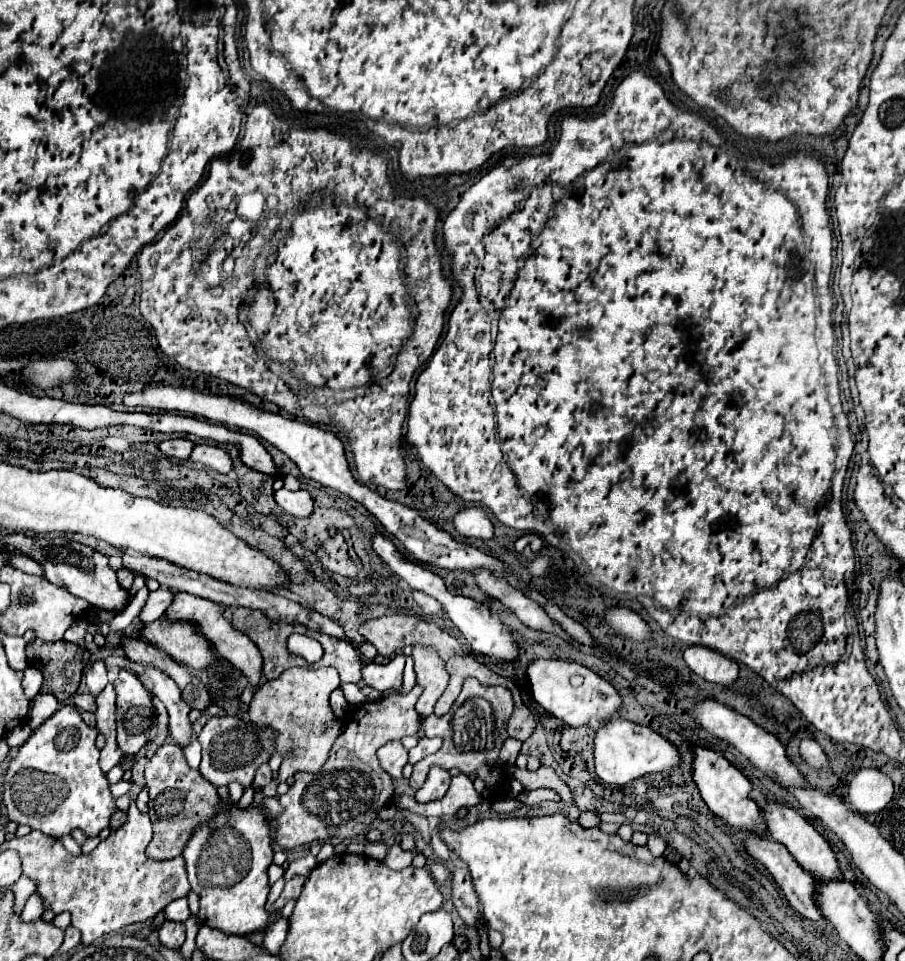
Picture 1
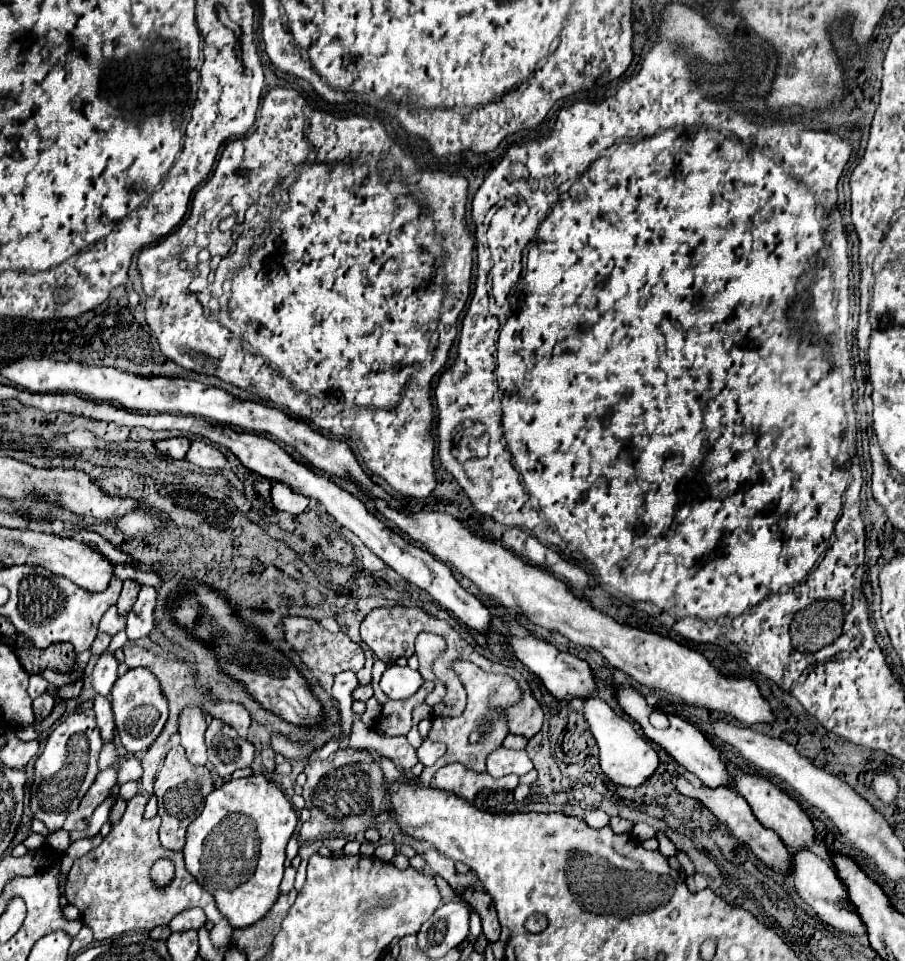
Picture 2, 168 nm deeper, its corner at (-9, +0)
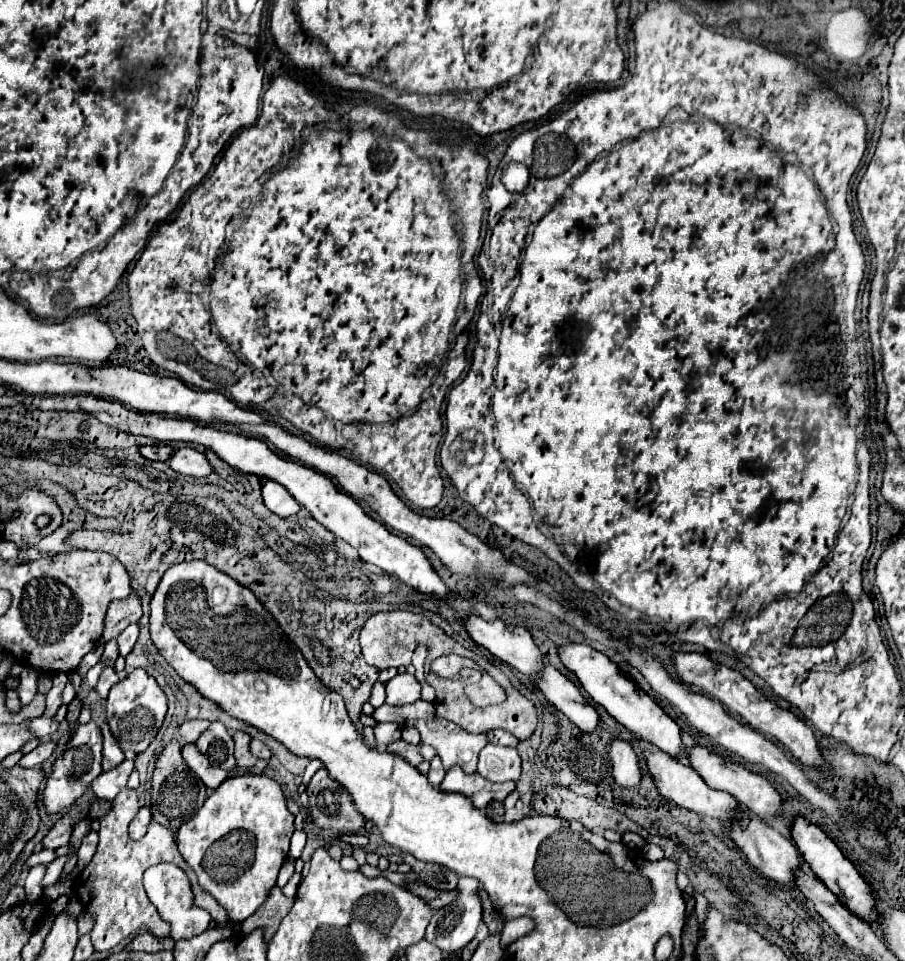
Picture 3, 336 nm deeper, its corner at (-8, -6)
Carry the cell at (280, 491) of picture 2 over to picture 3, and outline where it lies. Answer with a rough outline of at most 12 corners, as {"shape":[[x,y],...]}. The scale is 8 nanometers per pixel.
{"shape":[[273,480],[263,484],[263,502],[281,518],[297,516],[297,500]]}

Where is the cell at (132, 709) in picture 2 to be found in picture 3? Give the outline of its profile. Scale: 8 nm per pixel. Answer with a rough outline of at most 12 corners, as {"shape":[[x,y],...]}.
{"shape":[[143,668],[107,696],[107,722],[123,752],[149,748],[167,696]]}

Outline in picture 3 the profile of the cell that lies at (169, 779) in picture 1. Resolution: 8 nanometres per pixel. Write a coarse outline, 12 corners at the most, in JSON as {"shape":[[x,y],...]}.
{"shape":[[169,742],[151,778],[153,820],[177,832],[207,798]]}

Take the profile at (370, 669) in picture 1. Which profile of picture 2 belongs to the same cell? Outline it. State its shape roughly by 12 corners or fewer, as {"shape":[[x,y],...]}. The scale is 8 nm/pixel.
{"shape":[[388,666],[380,688],[392,700],[410,698],[422,676],[408,666]]}

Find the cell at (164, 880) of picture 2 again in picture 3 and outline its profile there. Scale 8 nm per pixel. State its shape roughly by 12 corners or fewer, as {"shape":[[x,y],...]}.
{"shape":[[179,866],[145,870],[149,900],[173,940],[209,928],[209,912],[193,906]]}

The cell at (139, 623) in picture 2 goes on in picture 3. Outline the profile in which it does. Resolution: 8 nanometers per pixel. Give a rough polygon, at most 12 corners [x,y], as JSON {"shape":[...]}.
{"shape":[[129,624],[117,638],[119,654],[127,656],[137,642],[139,624]]}

